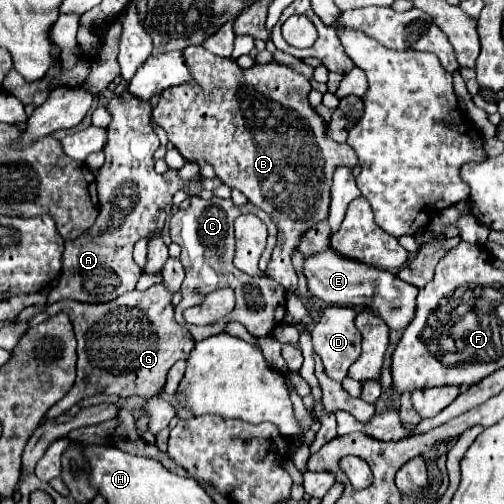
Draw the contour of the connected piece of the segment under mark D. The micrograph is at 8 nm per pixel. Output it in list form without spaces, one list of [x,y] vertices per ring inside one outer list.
[[[331,306],[331,308],[323,310],[321,320],[311,330],[313,348],[321,356],[327,376],[333,378],[333,380],[337,380],[337,382],[341,382],[343,378],[347,378],[349,366],[361,354],[361,332],[355,328],[353,320],[355,320],[355,310],[353,308],[335,308],[335,306]]]

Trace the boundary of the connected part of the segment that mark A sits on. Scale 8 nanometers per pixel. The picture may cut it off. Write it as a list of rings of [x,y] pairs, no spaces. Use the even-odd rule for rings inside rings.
[[[125,88],[109,100],[107,110],[111,114],[111,122],[107,126],[109,140],[103,148],[105,164],[97,176],[99,216],[95,220],[95,232],[85,232],[75,242],[65,242],[61,278],[57,288],[49,292],[47,304],[65,298],[101,304],[135,290],[141,276],[141,270],[131,256],[135,242],[161,232],[177,190],[183,186],[187,186],[193,194],[203,190],[199,186],[201,176],[183,182],[179,180],[177,170],[169,170],[165,174],[157,174],[153,170],[153,154],[159,148],[159,138],[151,126],[151,102],[143,102],[133,94],[127,94]]]

